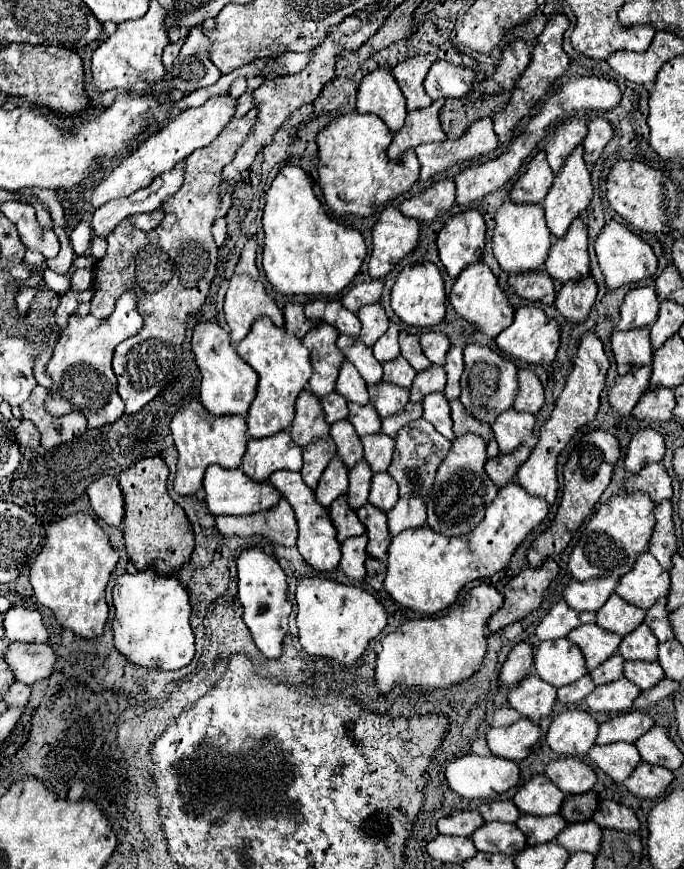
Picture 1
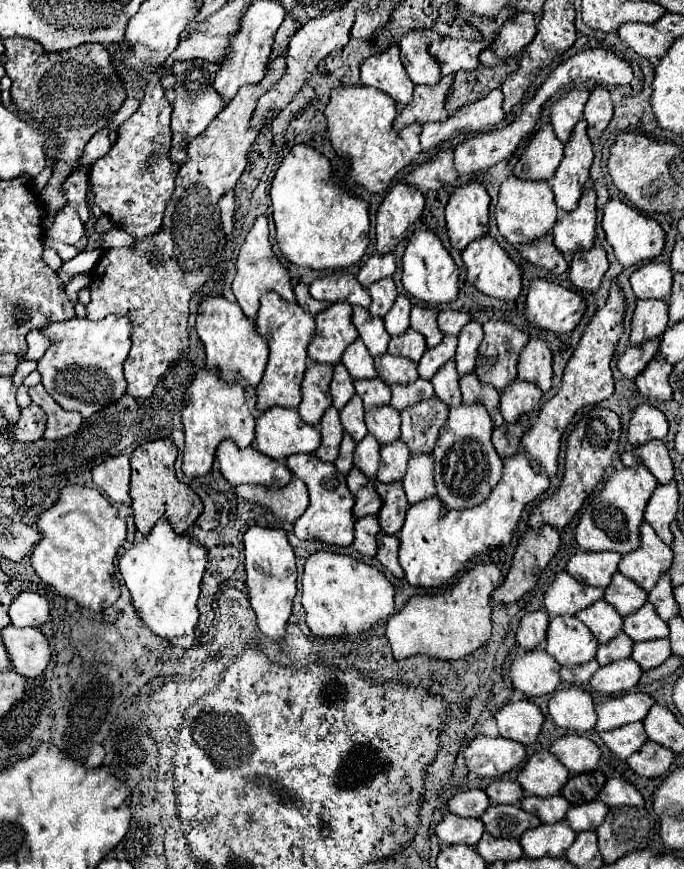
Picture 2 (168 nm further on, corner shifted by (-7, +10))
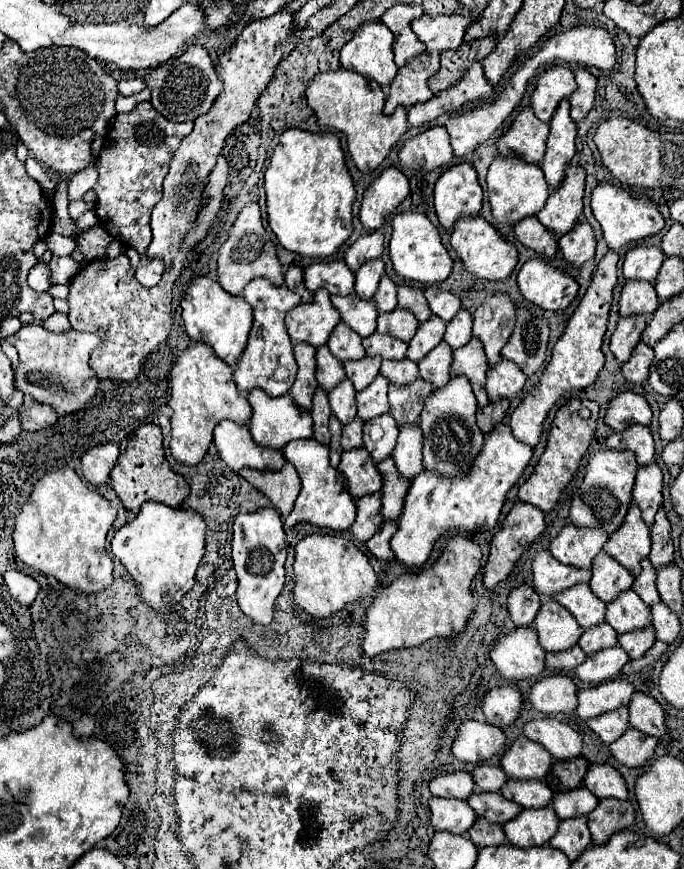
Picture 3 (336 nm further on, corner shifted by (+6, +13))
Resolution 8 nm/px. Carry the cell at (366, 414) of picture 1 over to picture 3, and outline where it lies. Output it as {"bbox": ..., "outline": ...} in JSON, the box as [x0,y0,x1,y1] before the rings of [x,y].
{"bbox":[343,356,381,392],"outline":[[[365,356],[363,360],[349,360],[343,366],[345,366],[347,378],[353,382],[355,390],[361,392],[361,390],[365,390],[377,378],[379,364],[381,364],[381,360],[375,360],[375,358]]]}

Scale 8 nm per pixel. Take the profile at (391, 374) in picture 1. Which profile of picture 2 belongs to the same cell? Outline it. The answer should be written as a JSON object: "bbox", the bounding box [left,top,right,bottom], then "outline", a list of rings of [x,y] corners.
{"bbox":[388,327,426,361],"outline":[[[412,327],[404,333],[404,335],[394,335],[388,343],[388,351],[394,355],[404,355],[412,361],[420,361],[420,357],[426,351],[426,343],[424,343],[424,335],[420,335],[418,331],[412,331]]]}

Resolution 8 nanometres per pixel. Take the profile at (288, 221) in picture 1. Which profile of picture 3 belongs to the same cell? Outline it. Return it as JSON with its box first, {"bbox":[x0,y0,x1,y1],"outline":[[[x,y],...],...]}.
{"bbox":[265,130,355,258],"outline":[[[285,130],[265,170],[267,222],[279,244],[305,258],[331,258],[353,232],[351,208],[355,202],[353,180],[345,168],[339,138]]]}

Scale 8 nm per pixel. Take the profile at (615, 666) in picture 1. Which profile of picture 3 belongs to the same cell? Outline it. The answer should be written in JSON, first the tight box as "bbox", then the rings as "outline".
{"bbox":[579,622,617,656],"outline":[[[603,622],[595,628],[585,630],[579,640],[579,646],[583,648],[583,652],[587,656],[591,656],[599,650],[605,650],[605,648],[613,648],[613,646],[617,646],[617,632],[607,622]]]}

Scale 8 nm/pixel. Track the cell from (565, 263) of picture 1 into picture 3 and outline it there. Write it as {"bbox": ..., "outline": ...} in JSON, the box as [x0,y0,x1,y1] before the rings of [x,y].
{"bbox":[537,166,585,238],"outline":[[[569,166],[563,184],[551,192],[545,208],[537,220],[557,238],[571,232],[583,214],[583,188],[585,170],[581,166]]]}

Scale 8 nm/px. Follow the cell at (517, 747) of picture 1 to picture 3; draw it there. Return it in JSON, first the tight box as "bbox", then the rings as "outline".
{"bbox":[483,686,521,728],"outline":[[[513,686],[493,688],[483,700],[485,720],[497,728],[511,726],[521,714],[521,692]]]}

